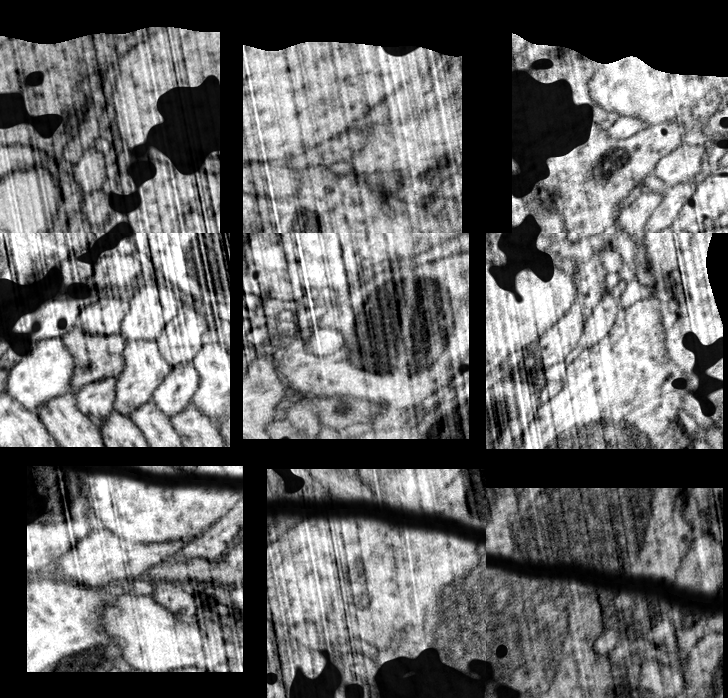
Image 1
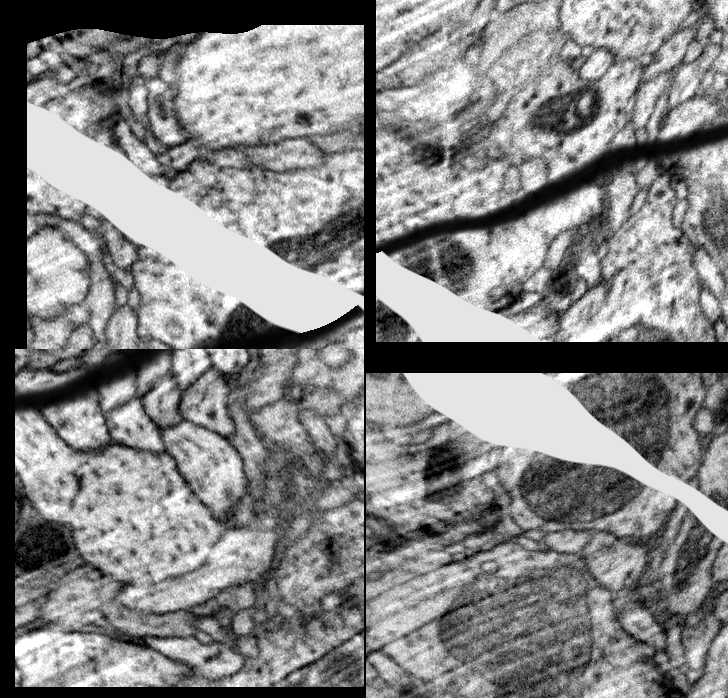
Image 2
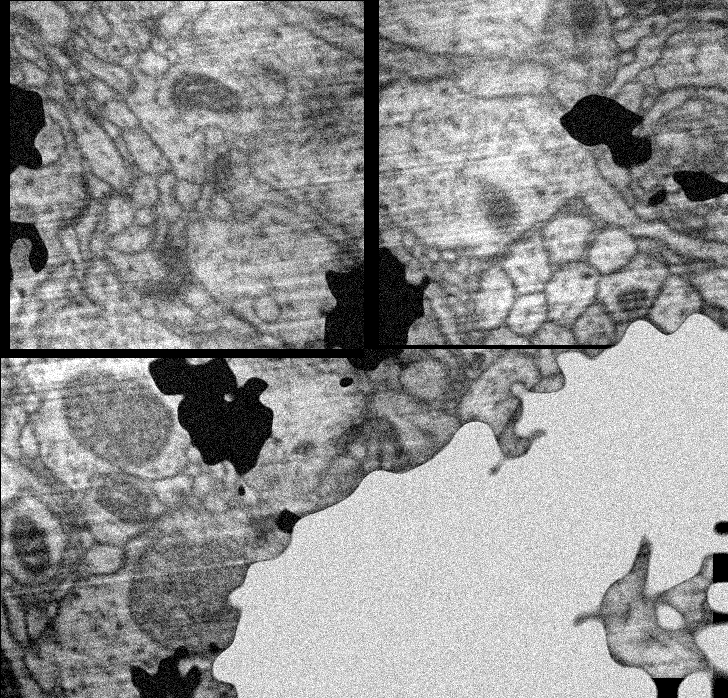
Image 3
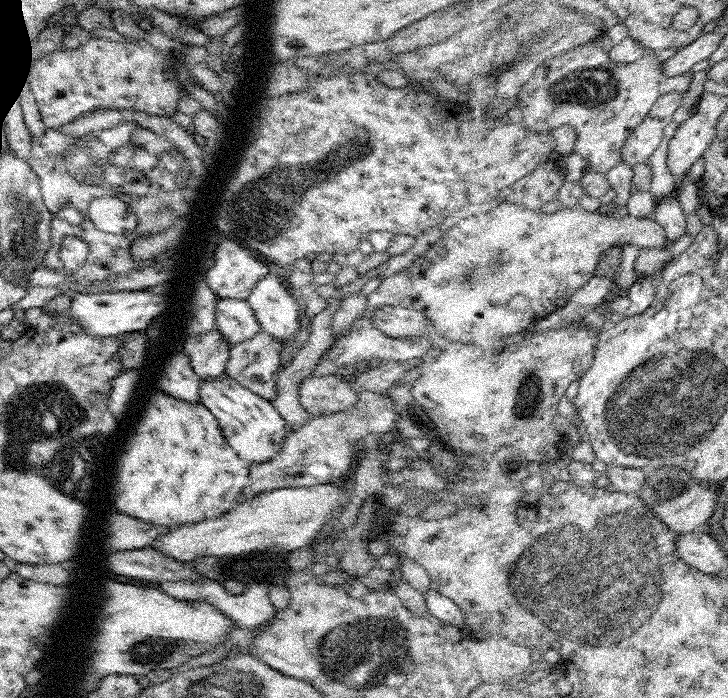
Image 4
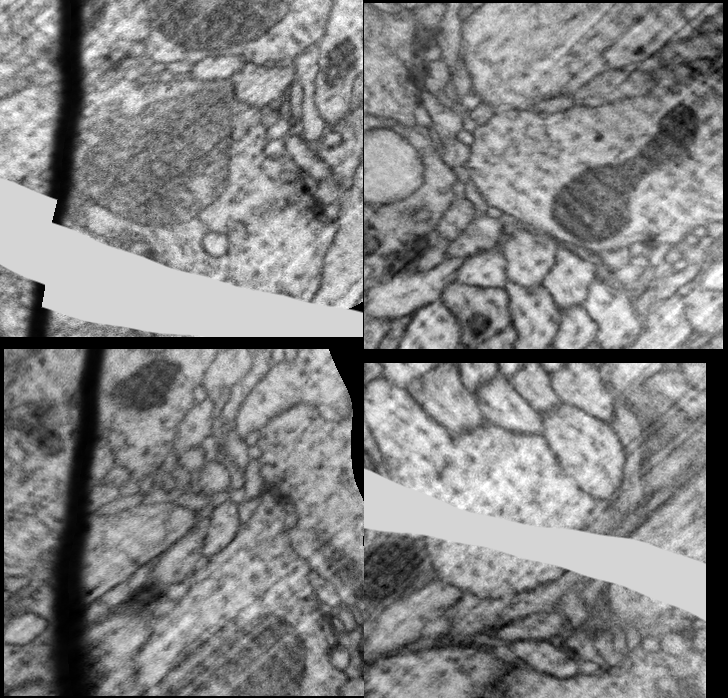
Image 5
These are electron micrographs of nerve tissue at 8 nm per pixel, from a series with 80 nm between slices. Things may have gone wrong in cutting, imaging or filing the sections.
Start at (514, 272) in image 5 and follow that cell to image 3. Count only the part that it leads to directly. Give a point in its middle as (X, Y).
(567, 237)

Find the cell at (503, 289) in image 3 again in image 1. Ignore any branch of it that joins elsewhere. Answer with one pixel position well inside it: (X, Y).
(218, 383)

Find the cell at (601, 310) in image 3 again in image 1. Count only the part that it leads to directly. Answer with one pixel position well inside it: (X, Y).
(96, 401)

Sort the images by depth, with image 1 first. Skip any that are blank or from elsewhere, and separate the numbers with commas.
1, 5, 2, 4, 3

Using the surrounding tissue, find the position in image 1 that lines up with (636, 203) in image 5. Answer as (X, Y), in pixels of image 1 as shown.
(258, 254)

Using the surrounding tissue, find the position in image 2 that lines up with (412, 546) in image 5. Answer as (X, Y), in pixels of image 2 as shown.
(64, 534)

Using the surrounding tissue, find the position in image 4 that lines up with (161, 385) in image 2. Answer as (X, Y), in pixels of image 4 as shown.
(205, 348)

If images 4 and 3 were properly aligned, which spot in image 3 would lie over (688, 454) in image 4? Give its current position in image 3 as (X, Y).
(96, 467)

